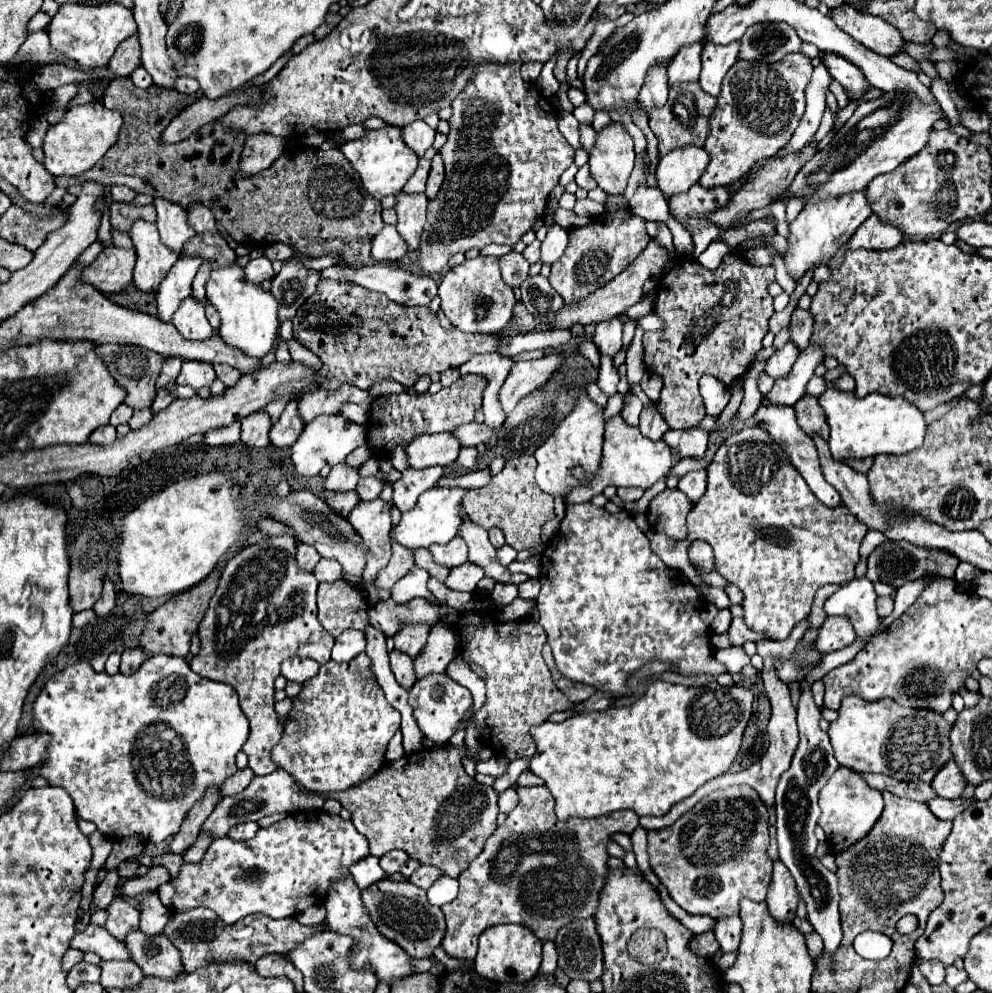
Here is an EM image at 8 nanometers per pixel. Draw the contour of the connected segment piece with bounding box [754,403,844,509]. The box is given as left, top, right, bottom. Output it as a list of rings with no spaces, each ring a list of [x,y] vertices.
[[[772,403],[762,405],[762,407],[758,407],[758,411],[756,411],[756,415],[754,415],[754,423],[758,423],[760,427],[764,425],[764,429],[770,433],[770,437],[776,437],[776,441],[782,445],[782,449],[790,455],[790,461],[794,463],[794,467],[796,467],[796,469],[800,471],[800,475],[806,479],[810,491],[812,491],[826,507],[836,509],[836,507],[844,505],[840,493],[824,479],[824,475],[822,475],[822,471],[820,471],[820,461],[818,461],[816,447],[814,447],[814,443],[812,443],[812,439],[810,439],[806,433],[802,433],[800,425],[796,425],[796,417],[794,417],[794,409],[792,409],[792,407],[786,407],[786,405],[772,405]]]

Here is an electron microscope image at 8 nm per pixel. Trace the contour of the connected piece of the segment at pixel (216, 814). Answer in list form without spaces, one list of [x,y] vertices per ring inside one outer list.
[[[276,769],[274,773],[270,775],[264,775],[264,777],[254,777],[252,783],[238,795],[230,795],[230,797],[224,797],[216,809],[210,813],[210,817],[202,823],[202,833],[210,833],[214,839],[216,837],[226,837],[228,831],[234,827],[234,825],[240,825],[240,823],[246,823],[246,821],[258,821],[260,817],[264,815],[270,815],[270,813],[276,813],[276,811],[288,811],[288,813],[300,813],[300,811],[314,811],[314,809],[322,809],[324,805],[324,799],[316,793],[304,793],[298,783],[294,781],[292,775],[288,775],[286,771],[282,769]]]

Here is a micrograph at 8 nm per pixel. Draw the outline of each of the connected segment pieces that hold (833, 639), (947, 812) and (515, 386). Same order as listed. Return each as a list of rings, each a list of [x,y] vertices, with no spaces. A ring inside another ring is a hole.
[[[828,617],[818,631],[816,649],[820,653],[832,653],[852,645],[854,637],[854,627],[846,621],[846,617]]]
[[[934,797],[934,799],[930,799],[926,805],[928,805],[928,809],[930,809],[938,819],[952,819],[952,817],[956,817],[962,809],[970,807],[972,803],[974,803],[974,799],[964,799],[964,797],[952,799],[952,801]]]
[[[546,355],[542,359],[516,361],[498,395],[502,409],[510,413],[522,397],[544,385],[548,377],[562,365],[562,361],[564,361],[562,355]]]

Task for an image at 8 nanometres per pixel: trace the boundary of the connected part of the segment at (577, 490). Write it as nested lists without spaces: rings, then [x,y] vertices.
[[[614,415],[612,419],[606,421],[606,433],[604,433],[604,453],[602,461],[594,473],[594,477],[588,481],[586,471],[578,465],[572,469],[572,475],[578,479],[578,485],[572,487],[566,495],[566,505],[576,505],[576,503],[588,503],[592,497],[600,495],[604,487],[614,485],[614,487],[642,487],[648,489],[652,487],[658,479],[662,479],[668,469],[672,467],[672,449],[666,445],[664,439],[652,441],[646,439],[638,427],[630,427],[622,415]]]

